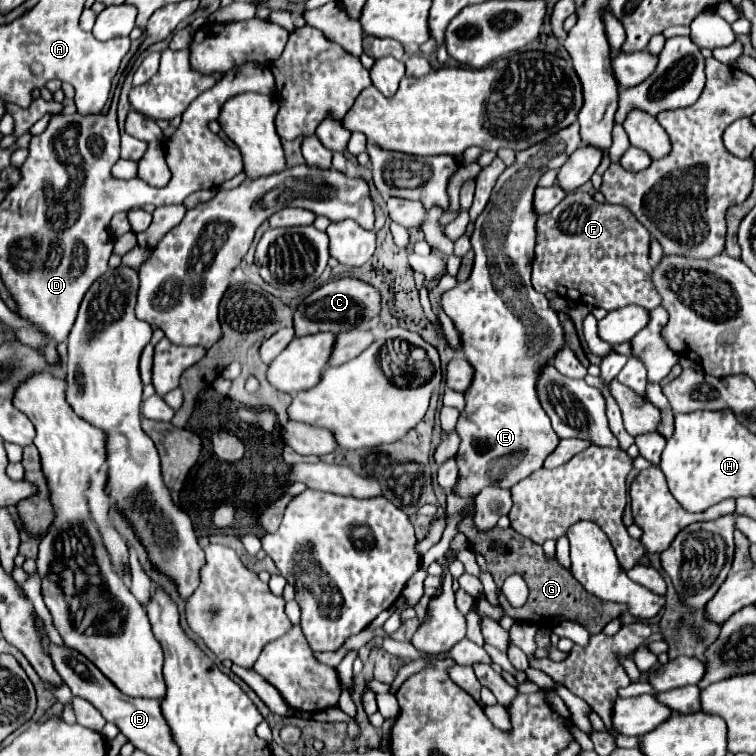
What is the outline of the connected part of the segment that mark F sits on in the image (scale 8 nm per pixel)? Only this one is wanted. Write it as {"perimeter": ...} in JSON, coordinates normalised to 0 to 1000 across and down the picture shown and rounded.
{"perimeter":[[[762,251],[709,294],[704,378],[714,389],[735,386],[762,402],[799,410],[815,410],[833,402],[862,410],[873,402],[873,392],[857,373],[857,362],[862,360],[857,328],[857,304],[828,272],[786,272],[780,257]]]}

